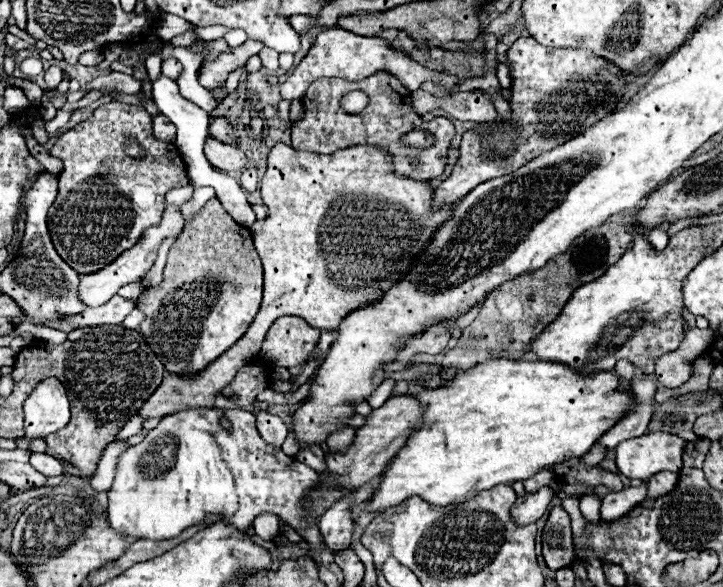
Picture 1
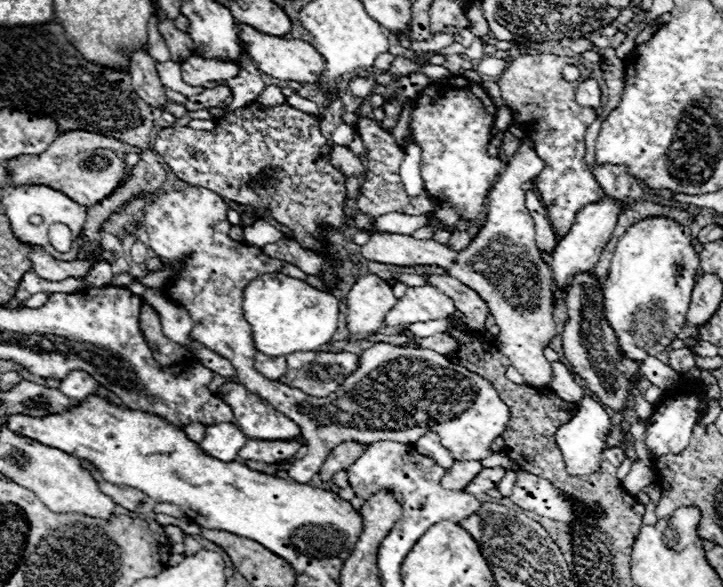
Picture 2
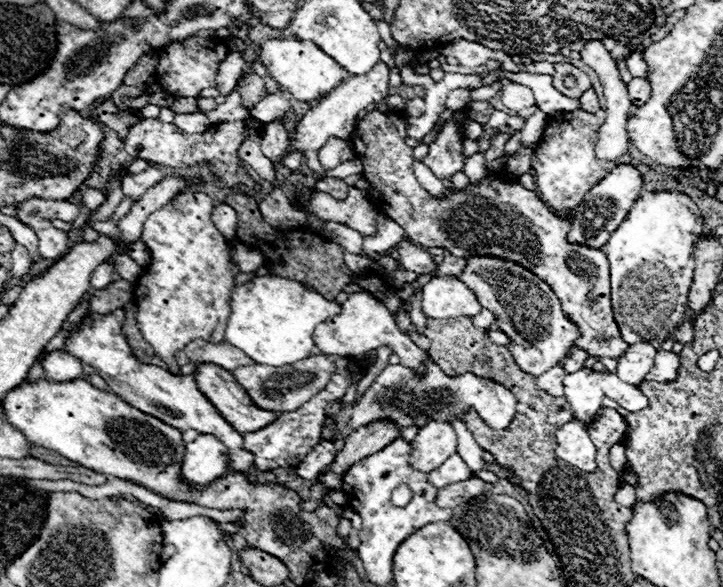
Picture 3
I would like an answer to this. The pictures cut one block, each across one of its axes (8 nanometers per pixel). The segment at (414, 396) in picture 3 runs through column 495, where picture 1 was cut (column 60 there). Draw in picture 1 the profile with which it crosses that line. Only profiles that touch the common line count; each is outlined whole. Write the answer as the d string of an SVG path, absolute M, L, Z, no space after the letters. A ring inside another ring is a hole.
M46 378L34 386L24 402L24 438L46 438L70 420L68 396L60 380Z

